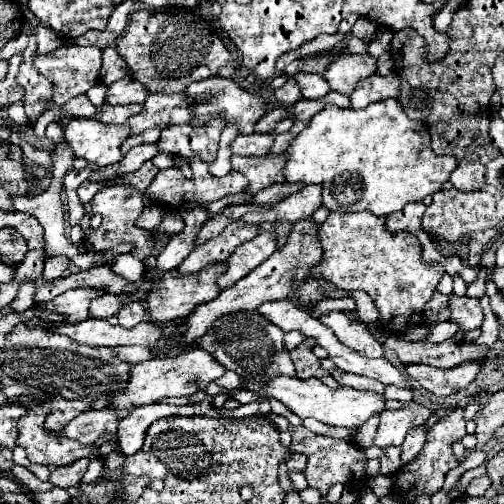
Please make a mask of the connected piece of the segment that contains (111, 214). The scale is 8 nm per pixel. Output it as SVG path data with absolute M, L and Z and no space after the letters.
M111 185L101 189L93 201L91 201L91 209L93 213L99 213L103 217L103 223L99 229L87 229L83 231L83 239L93 243L95 251L105 251L111 249L119 243L135 243L135 251L133 255L143 261L145 257L149 257L153 253L153 237L149 231L135 227L135 219L141 215L143 211L143 197L137 197L137 191L133 191L129 185Z

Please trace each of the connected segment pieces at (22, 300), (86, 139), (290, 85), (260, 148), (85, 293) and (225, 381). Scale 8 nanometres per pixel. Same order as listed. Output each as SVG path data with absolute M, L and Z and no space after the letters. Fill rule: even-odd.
M33 283L21 285L15 301L11 303L11 309L15 309L15 311L25 311L25 309L33 307L33 305L35 305L35 301L33 301L33 291L35 291L35 285L33 285Z
M71 119L69 125L65 125L65 139L73 147L75 157L83 157L95 167L107 167L123 159L121 145L131 135L129 125L107 125L97 119Z
M289 79L281 89L275 91L275 95L277 95L277 101L281 105L293 105L295 101L301 99L301 89L299 89L299 85L295 81Z
M239 133L237 139L231 145L231 151L237 153L237 155L263 157L273 147L273 141L275 141L273 133L251 133L251 135Z
M93 287L71 289L71 291L65 291L63 295L55 297L53 301L43 303L43 305L35 305L35 307L65 315L67 323L77 323L77 321L85 321L89 317L89 303L95 297L101 297L103 293L105 293L105 289L93 289Z
M227 371L225 373L225 377L221 377L221 379L216 379L216 384L219 387L225 387L225 389L241 389L243 387L243 377L239 377L235 371Z

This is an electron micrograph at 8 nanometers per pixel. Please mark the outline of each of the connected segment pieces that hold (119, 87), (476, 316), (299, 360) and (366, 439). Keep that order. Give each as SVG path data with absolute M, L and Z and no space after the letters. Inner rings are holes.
M131 75L107 85L105 105L131 105L131 103L143 103L148 91L139 81Z
M449 297L449 307L451 307L451 321L459 323L459 333L453 337L453 341L461 341L465 331L477 329L483 323L483 311L479 305L479 299L471 299L471 297Z
M305 339L297 349L289 351L289 357L295 365L295 371L297 371L297 377L299 379L305 379L305 377L325 377L329 375L323 367L321 367L321 359L317 359L313 355L313 347L315 347L315 339Z
M379 415L375 417L369 417L369 421L365 425L361 425L359 433L357 433L357 443L361 447L369 447L375 439L375 433L377 433L377 425L379 425Z

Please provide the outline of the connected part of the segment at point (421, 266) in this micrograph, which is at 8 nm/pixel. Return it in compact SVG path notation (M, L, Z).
M357 211L357 213L345 213L343 223L337 223L337 227L321 225L321 241L325 247L325 259L321 263L321 277L339 289L347 289L347 291L363 289L375 301L381 313L381 327L389 331L391 335L403 335L405 331L421 323L423 305L435 293L435 287L445 271L435 261L423 260L421 257L423 247L415 235L407 231L391 233L387 231L385 221L387 217L375 217L369 211Z

